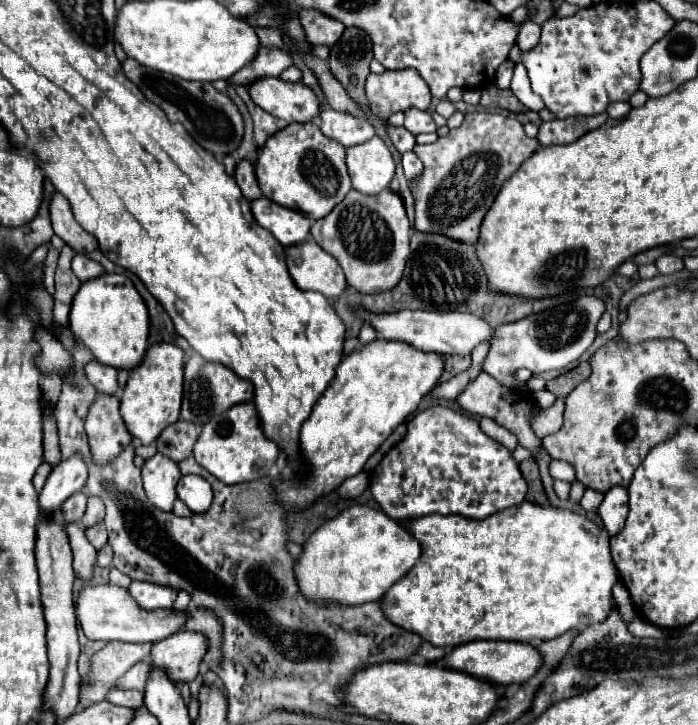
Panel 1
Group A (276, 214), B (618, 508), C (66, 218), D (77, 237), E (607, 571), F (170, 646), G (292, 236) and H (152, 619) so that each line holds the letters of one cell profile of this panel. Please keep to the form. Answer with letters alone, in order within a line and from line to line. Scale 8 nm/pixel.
A G
B
C D
E
F
H

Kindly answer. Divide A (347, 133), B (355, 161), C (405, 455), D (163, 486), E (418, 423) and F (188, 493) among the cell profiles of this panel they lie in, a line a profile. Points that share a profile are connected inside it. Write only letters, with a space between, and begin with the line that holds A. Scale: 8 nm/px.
A
B
C E
D
F

